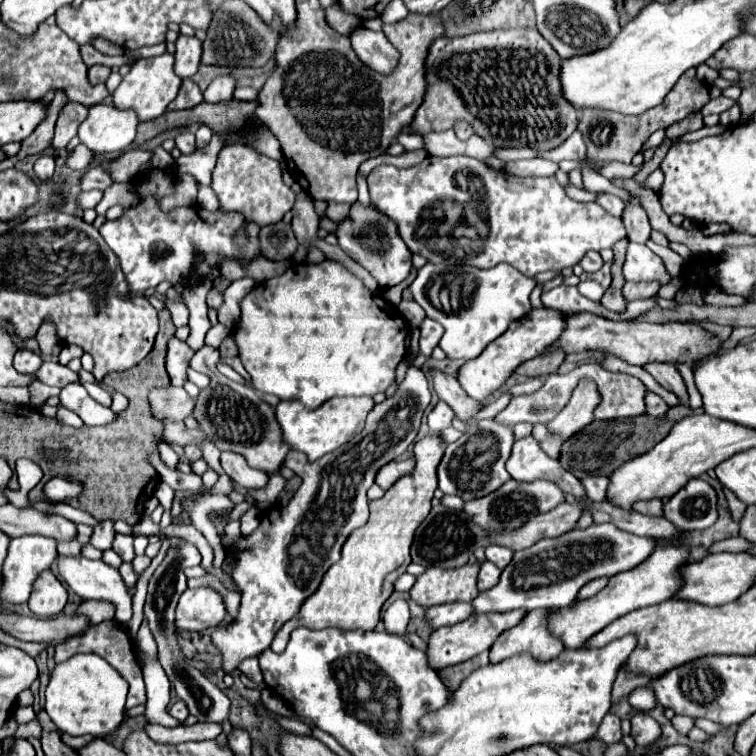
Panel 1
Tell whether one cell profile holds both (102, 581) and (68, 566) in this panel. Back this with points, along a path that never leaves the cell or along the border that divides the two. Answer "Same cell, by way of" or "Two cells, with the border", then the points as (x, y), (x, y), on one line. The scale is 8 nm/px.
Same cell, by way of (86, 574)

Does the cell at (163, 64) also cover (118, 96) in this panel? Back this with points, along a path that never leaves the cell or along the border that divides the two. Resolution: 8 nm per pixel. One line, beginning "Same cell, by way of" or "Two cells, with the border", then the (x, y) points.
Same cell, by way of (141, 80)

